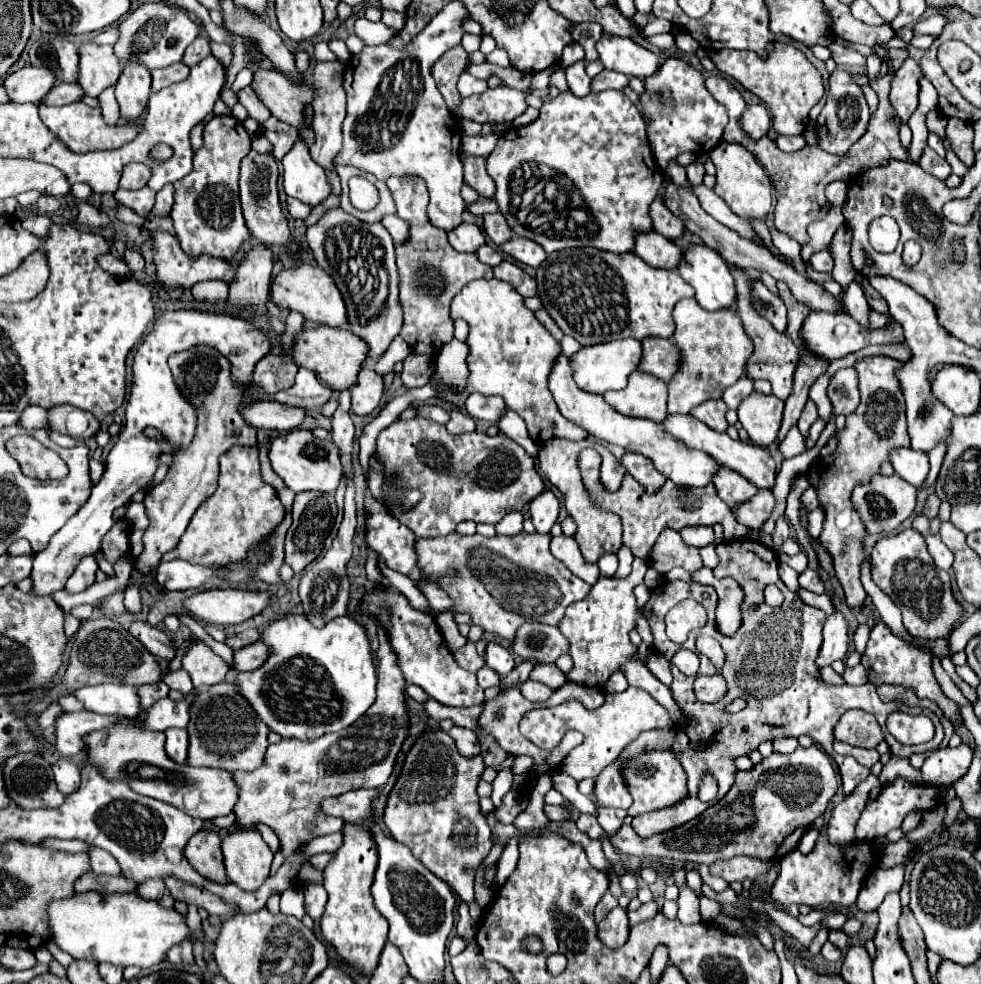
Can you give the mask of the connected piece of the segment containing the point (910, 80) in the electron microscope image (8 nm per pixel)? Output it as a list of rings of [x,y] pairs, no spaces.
[[[912,58],[904,60],[904,64],[894,72],[890,102],[902,122],[908,122],[908,118],[918,108],[918,80],[920,80],[920,76],[922,76],[922,70]]]

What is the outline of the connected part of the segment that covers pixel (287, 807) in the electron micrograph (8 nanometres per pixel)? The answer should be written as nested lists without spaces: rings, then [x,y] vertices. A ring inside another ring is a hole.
[[[382,628],[378,630],[378,636],[380,636],[378,698],[358,722],[354,722],[346,730],[324,734],[322,738],[318,738],[314,742],[280,740],[278,744],[270,744],[268,750],[266,750],[266,760],[264,760],[262,768],[258,768],[254,772],[234,772],[232,774],[238,782],[238,786],[240,786],[240,798],[238,798],[238,804],[234,806],[236,824],[240,828],[254,828],[256,822],[262,822],[262,824],[270,826],[276,832],[278,840],[280,840],[280,848],[278,848],[278,854],[274,856],[270,876],[276,874],[276,870],[284,864],[284,860],[304,840],[308,842],[308,840],[312,840],[320,834],[332,834],[332,832],[340,832],[344,828],[344,820],[324,816],[318,810],[320,800],[324,800],[326,796],[338,796],[338,794],[344,794],[344,792],[356,790],[356,788],[380,788],[382,784],[386,784],[386,780],[392,772],[396,754],[400,752],[400,746],[402,746],[402,742],[406,738],[406,732],[408,732],[408,716],[406,716],[406,706],[404,706],[404,678],[402,678],[402,672],[396,664],[396,656],[394,656],[392,648],[388,646],[388,638],[386,638]]]

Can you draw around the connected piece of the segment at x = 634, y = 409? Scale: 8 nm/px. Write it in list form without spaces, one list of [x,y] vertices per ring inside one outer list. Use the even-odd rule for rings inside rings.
[[[632,372],[628,386],[620,392],[606,392],[604,400],[624,416],[662,422],[668,416],[666,396],[666,382],[644,372]]]

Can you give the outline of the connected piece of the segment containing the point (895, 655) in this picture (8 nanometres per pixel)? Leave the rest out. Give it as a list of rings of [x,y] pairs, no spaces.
[[[880,622],[870,632],[870,640],[868,640],[866,650],[862,654],[862,666],[866,668],[868,680],[874,686],[890,684],[890,686],[902,686],[906,690],[912,690],[916,694],[916,698],[920,698],[920,700],[936,702],[938,708],[944,712],[944,718],[948,718],[956,730],[962,728],[960,706],[942,692],[942,688],[932,672],[932,648],[926,646],[924,642],[908,644],[906,640],[896,636],[884,622]]]

